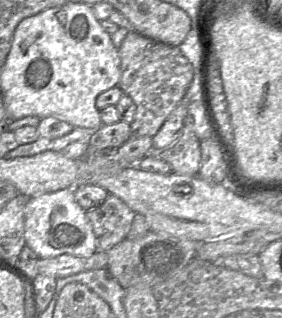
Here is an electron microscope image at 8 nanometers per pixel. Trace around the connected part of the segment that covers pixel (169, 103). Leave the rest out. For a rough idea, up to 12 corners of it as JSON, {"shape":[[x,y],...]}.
{"shape":[[130,31],[118,87],[154,137],[193,80],[179,46]]}

